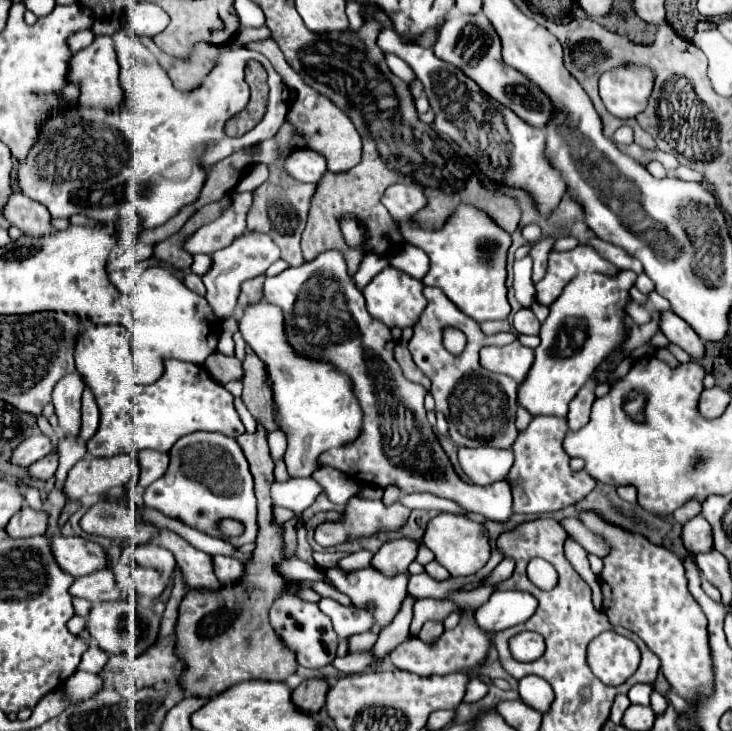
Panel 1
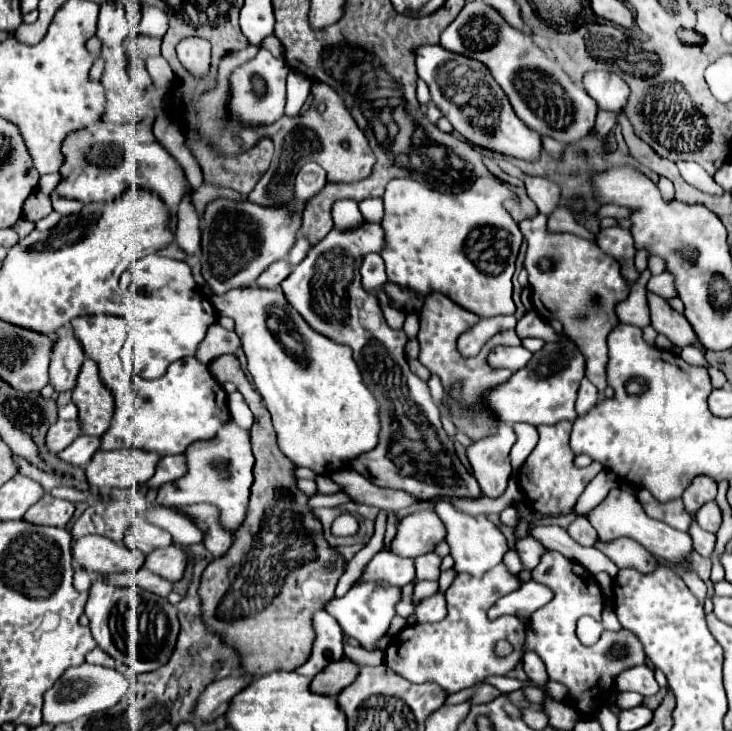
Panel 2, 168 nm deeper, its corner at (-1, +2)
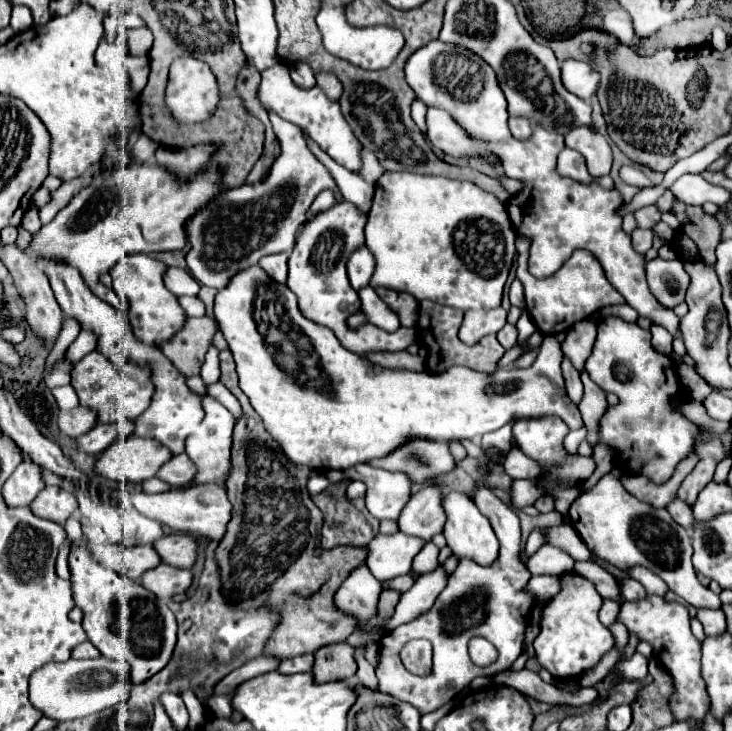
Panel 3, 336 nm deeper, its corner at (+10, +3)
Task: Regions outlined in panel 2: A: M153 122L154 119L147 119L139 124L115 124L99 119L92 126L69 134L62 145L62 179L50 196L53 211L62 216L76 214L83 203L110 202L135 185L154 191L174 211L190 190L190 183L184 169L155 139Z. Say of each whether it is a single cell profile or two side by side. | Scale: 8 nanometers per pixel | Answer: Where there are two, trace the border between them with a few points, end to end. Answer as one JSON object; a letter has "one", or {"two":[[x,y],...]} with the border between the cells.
{"A":{"two":[[52,195],[71,197],[78,199],[82,203]]}}

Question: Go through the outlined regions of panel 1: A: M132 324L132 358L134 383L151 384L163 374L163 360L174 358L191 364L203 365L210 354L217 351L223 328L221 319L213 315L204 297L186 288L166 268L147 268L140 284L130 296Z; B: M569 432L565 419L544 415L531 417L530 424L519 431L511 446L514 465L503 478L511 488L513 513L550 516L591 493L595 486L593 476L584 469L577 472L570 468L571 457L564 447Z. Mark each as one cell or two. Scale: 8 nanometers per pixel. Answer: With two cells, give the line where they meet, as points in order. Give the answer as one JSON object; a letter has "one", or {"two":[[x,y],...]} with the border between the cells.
{"A":"one","B":"one"}

